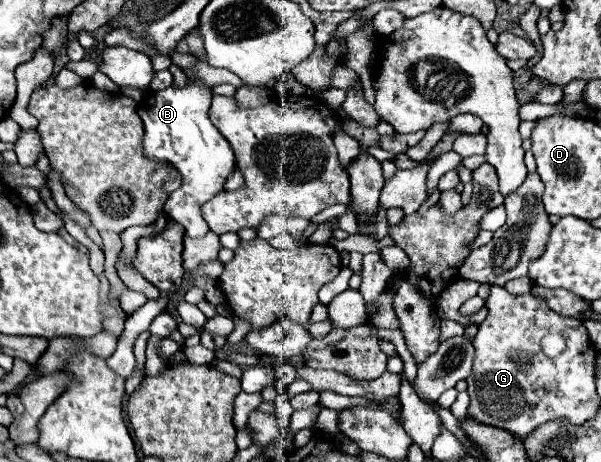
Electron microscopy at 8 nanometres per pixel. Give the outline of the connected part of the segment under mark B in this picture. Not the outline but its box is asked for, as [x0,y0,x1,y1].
[137,78,235,238]

